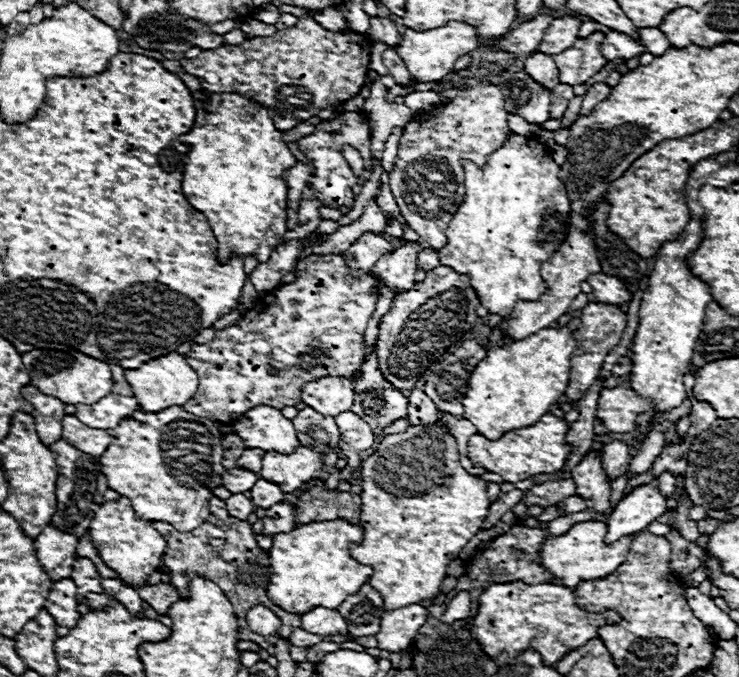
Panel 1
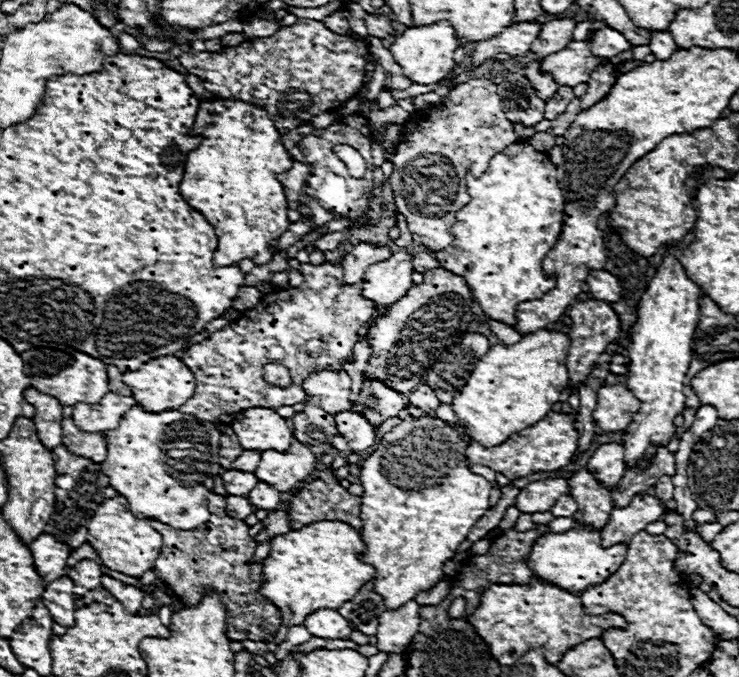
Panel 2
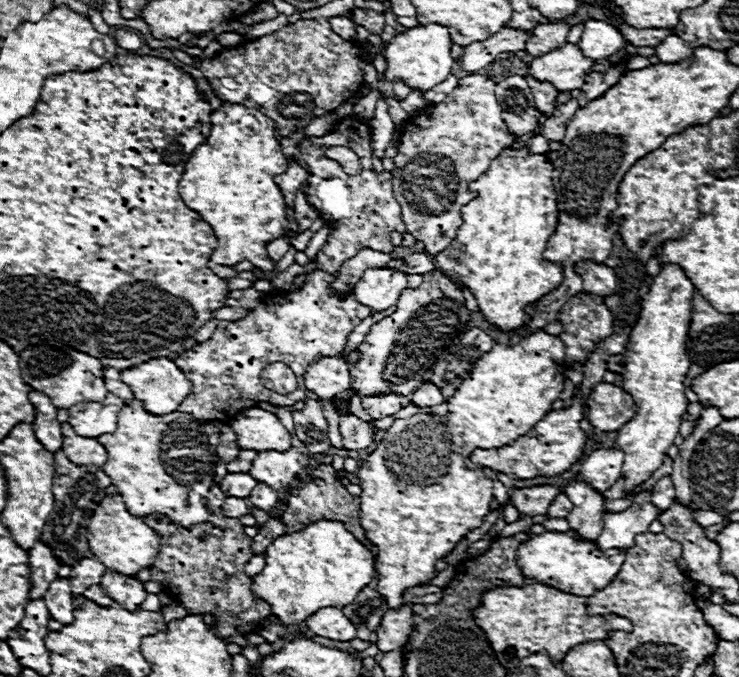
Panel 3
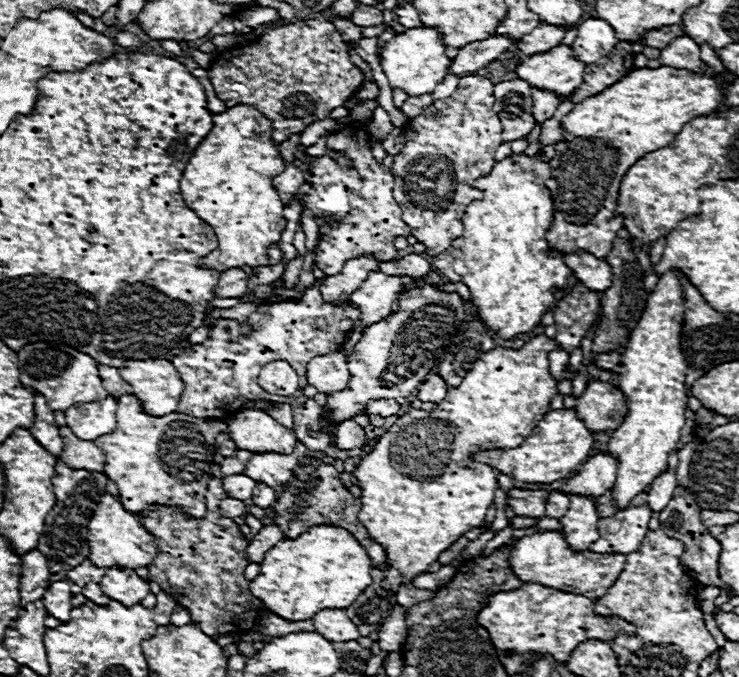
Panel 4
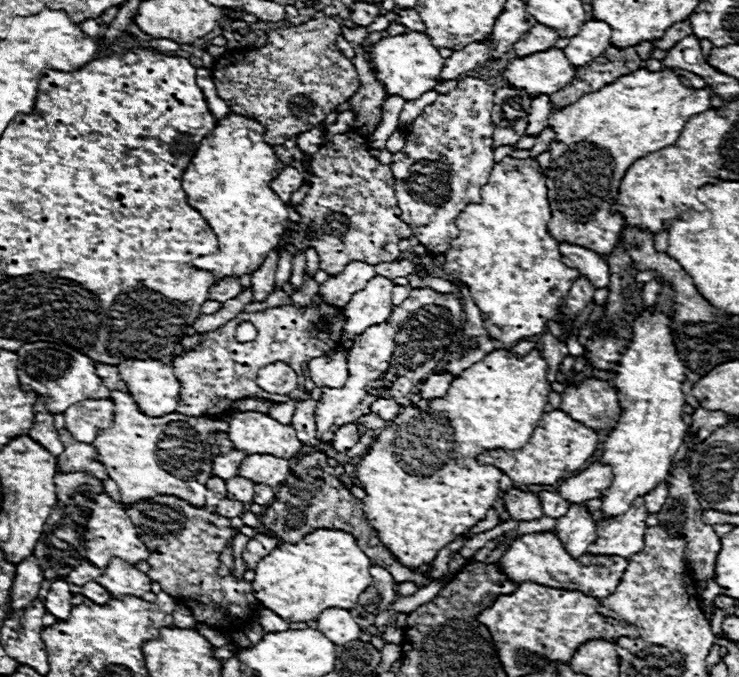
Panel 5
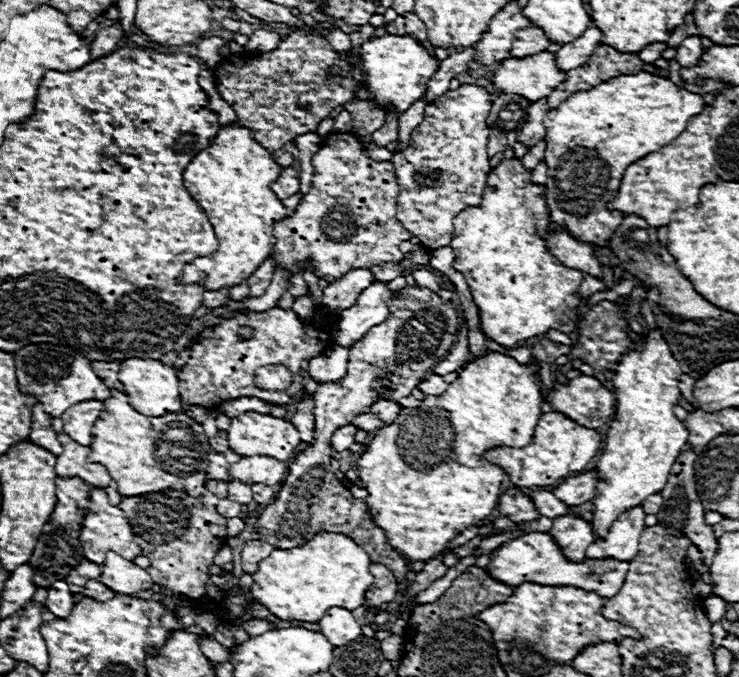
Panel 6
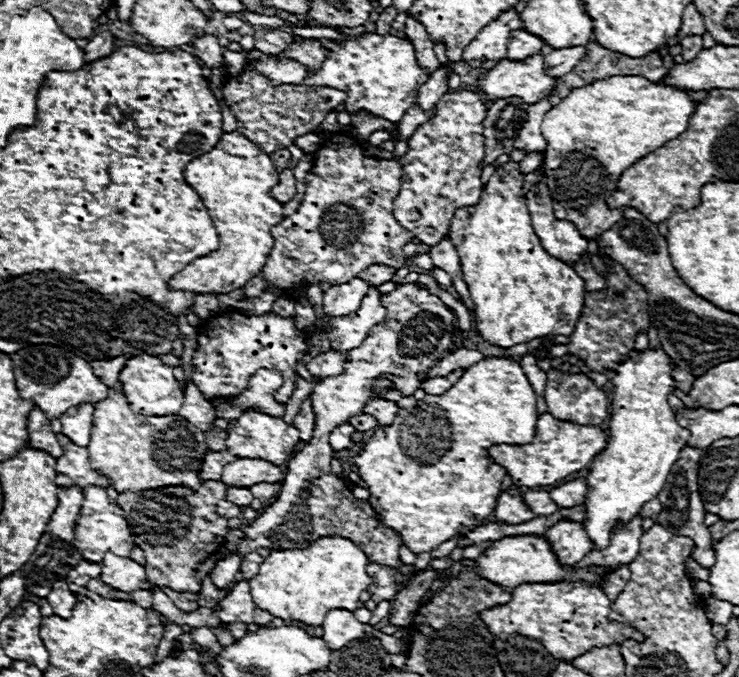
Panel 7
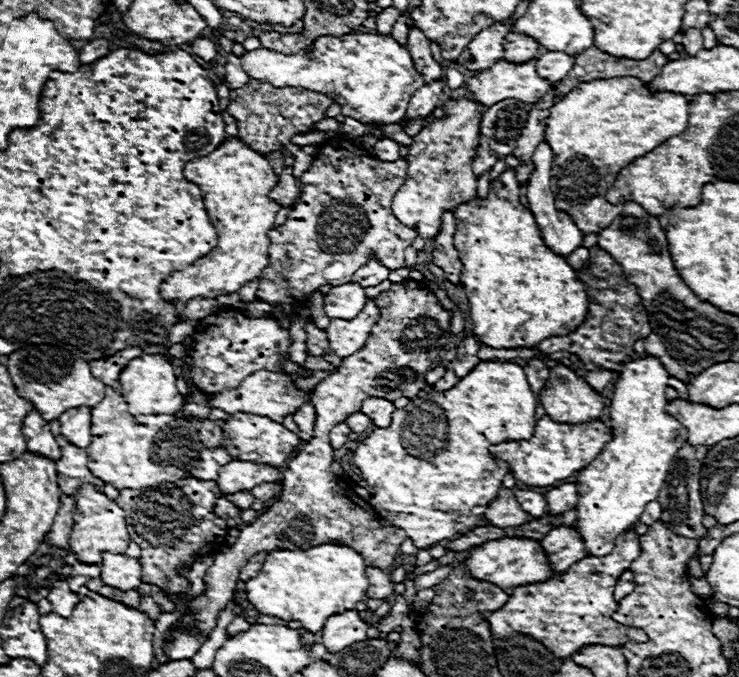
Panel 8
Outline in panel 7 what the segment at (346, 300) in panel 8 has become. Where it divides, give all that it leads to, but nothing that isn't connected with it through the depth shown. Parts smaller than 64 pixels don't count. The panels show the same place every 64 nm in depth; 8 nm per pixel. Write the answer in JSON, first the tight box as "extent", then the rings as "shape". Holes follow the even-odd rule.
{"extent":[324,278,368,316],"shape":[[[352,278],[348,284],[330,286],[324,292],[324,314],[326,316],[346,316],[360,308],[368,286],[360,278]]]}

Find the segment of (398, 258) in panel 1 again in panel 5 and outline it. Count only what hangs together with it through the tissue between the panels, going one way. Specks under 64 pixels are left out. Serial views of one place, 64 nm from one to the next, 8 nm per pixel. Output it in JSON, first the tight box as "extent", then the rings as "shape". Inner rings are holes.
{"extent":[340,276,392,342],"shape":[[[374,276],[364,290],[356,292],[352,302],[344,308],[346,324],[342,328],[340,342],[360,336],[366,328],[388,320],[392,314],[392,288],[392,280]]]}

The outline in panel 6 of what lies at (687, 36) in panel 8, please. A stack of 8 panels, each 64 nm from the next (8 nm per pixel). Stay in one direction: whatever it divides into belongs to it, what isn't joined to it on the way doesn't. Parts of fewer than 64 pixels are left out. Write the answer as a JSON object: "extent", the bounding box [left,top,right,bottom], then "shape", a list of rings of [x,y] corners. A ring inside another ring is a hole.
{"extent":[676,36,704,68],"shape":[[[688,36],[678,46],[676,60],[680,62],[682,68],[690,68],[690,66],[698,64],[702,52],[704,52],[704,48],[702,48],[702,42],[700,42],[700,36]]]}

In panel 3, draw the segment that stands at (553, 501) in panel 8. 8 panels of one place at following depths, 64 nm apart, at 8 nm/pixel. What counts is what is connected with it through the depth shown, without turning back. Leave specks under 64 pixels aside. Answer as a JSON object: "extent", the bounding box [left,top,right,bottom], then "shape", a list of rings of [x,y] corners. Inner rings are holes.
{"extent":[578,448,622,492],"shape":[[[600,448],[592,452],[578,472],[578,480],[588,482],[594,490],[606,492],[622,474],[622,452],[616,448]]]}

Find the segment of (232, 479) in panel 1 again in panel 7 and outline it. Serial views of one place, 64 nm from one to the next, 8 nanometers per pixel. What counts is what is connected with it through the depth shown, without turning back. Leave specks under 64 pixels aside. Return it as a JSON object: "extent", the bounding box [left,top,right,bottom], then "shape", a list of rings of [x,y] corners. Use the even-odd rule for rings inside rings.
{"extent":[226,488,254,506],"shape":[[[228,488],[226,500],[238,504],[238,506],[250,506],[250,502],[254,500],[252,492],[248,488]]]}

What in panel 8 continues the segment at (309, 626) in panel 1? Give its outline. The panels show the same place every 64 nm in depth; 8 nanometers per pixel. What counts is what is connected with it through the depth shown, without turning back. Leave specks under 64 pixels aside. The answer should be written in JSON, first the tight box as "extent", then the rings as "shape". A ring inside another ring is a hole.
{"extent":[322,610,368,654],"shape":[[[348,610],[344,614],[336,614],[326,620],[322,630],[322,644],[330,654],[336,654],[354,642],[366,640],[368,638],[366,630],[368,624],[358,616],[358,612]]]}

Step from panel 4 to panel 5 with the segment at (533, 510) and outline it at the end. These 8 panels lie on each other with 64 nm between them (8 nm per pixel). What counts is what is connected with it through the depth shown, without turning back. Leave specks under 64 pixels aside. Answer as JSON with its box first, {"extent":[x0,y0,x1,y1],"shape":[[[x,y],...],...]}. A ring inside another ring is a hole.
{"extent":[502,488,544,522],"shape":[[[510,488],[510,490],[506,490],[502,500],[504,500],[506,512],[518,522],[522,522],[522,520],[536,520],[536,518],[544,516],[542,508],[540,508],[540,500],[538,500],[536,494],[522,492],[518,488]]]}

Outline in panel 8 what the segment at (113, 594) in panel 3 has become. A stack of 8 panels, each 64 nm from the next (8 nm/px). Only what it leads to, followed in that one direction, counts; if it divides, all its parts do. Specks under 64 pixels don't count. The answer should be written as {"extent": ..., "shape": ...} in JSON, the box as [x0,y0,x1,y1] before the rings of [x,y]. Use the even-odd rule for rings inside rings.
{"extent":[100,552,142,590],"shape":[[[102,552],[102,574],[100,580],[118,590],[136,590],[142,584],[142,566],[136,558],[126,554]]]}

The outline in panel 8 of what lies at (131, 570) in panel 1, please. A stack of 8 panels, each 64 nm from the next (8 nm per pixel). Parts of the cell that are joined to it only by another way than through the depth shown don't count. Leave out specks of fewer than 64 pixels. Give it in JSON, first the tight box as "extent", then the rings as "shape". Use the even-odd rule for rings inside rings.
{"extent":[70,484,130,564],"shape":[[[82,484],[74,492],[76,510],[74,510],[74,526],[70,532],[70,550],[84,564],[100,564],[100,552],[126,552],[130,534],[126,530],[124,510],[116,506],[106,494],[96,492],[92,484]]]}

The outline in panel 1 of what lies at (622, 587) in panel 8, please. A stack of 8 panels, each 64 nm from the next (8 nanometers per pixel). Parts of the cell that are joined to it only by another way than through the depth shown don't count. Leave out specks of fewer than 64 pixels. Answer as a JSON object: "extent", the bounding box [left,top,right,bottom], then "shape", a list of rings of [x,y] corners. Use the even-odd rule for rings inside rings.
{"extent":[540,520,634,590],"shape":[[[592,520],[592,522],[578,522],[562,536],[548,536],[540,546],[540,564],[566,588],[574,590],[576,584],[586,580],[600,580],[612,574],[630,552],[630,542],[634,536],[626,536],[614,544],[604,544],[606,524]]]}

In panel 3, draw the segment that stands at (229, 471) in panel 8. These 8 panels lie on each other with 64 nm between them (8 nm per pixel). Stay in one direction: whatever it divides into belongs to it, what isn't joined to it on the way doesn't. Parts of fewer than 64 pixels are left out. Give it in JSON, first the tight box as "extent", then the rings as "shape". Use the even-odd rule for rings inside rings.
{"extent":[248,436,310,490],"shape":[[[296,436],[292,438],[292,448],[288,452],[258,452],[248,474],[270,488],[282,490],[292,484],[300,470],[308,468],[310,452]]]}

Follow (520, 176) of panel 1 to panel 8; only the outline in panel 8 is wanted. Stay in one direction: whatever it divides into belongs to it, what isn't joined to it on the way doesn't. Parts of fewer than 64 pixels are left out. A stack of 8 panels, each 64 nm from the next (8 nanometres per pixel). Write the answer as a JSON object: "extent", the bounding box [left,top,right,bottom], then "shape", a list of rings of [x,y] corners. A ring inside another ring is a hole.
{"extent":[454,168,588,348],"shape":[[[506,168],[504,174],[490,184],[488,198],[462,204],[454,210],[456,216],[456,234],[454,248],[462,262],[460,282],[466,290],[470,302],[470,320],[472,330],[482,344],[492,348],[532,348],[538,346],[544,338],[566,336],[574,332],[588,314],[588,296],[584,284],[576,280],[574,268],[566,258],[554,254],[542,240],[540,230],[534,222],[534,216],[518,200],[520,184],[514,170]]]}

